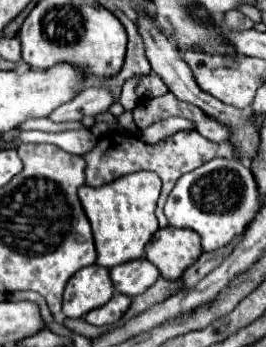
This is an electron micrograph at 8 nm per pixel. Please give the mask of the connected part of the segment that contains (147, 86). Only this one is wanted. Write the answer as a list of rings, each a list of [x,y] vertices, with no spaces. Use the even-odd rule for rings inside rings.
[[[150,73],[150,75],[146,75],[146,77],[142,79],[142,83],[140,83],[140,87],[138,87],[138,97],[140,97],[140,99],[152,99],[152,97],[164,95],[166,91],[168,91],[168,87],[164,85],[164,81],[162,81],[158,75]]]

